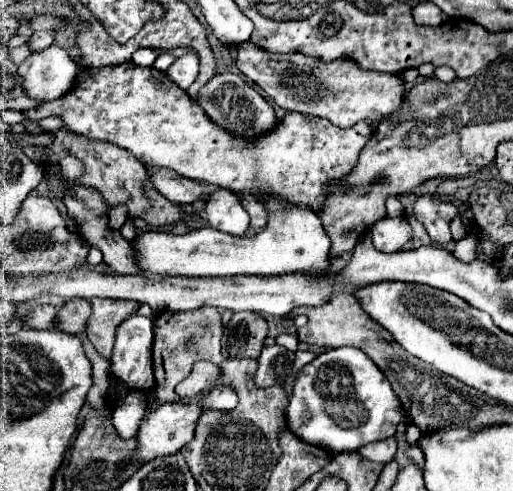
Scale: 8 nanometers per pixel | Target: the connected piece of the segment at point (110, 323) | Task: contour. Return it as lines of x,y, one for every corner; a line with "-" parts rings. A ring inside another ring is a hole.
95,298
91,300
93,312
87,320
87,336
91,340
91,344
95,346
95,350
109,360
111,352
113,352
113,336
117,326
129,316
133,314
139,304
133,300
109,300
109,298

